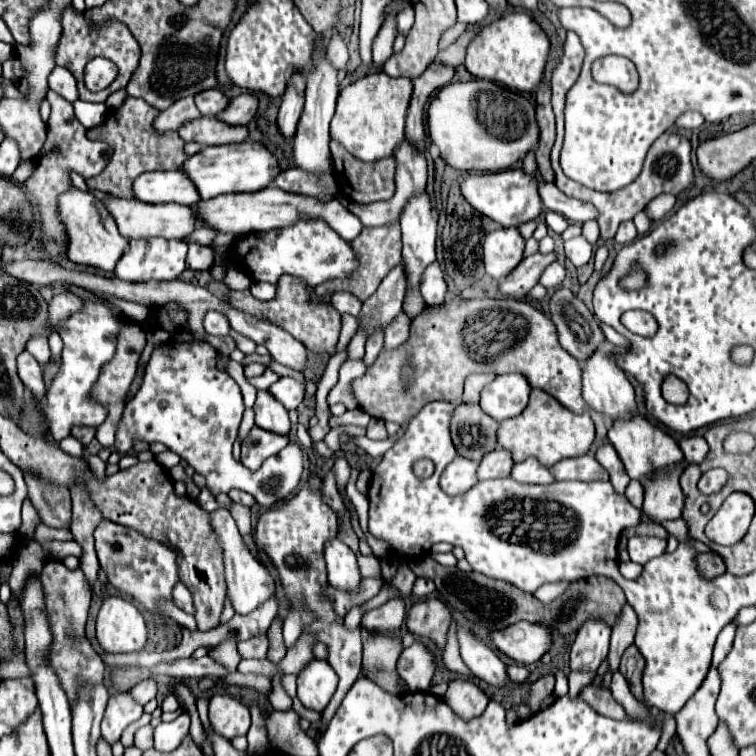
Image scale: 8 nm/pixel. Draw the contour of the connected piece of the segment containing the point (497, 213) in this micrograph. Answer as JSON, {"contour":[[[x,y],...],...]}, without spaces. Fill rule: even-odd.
{"contour":[[[504,170],[496,174],[470,174],[462,184],[460,192],[464,200],[480,214],[498,222],[500,226],[520,226],[522,222],[536,220],[542,212],[542,200],[538,196],[538,184],[532,176],[522,170]]]}

